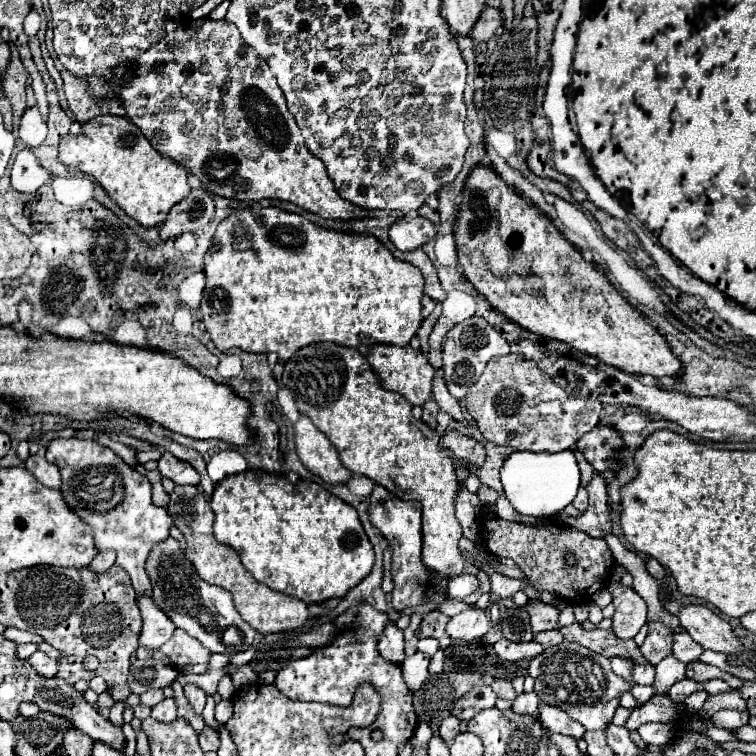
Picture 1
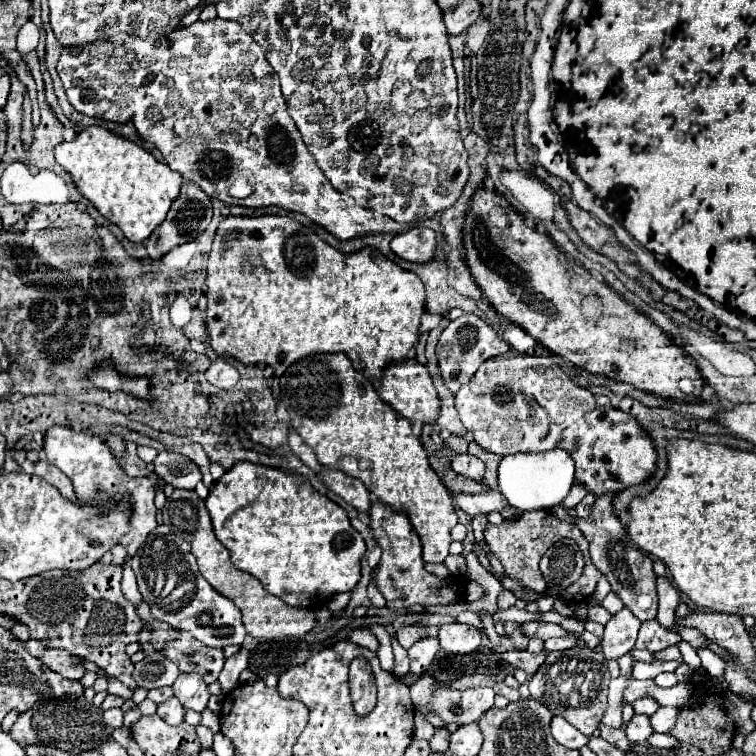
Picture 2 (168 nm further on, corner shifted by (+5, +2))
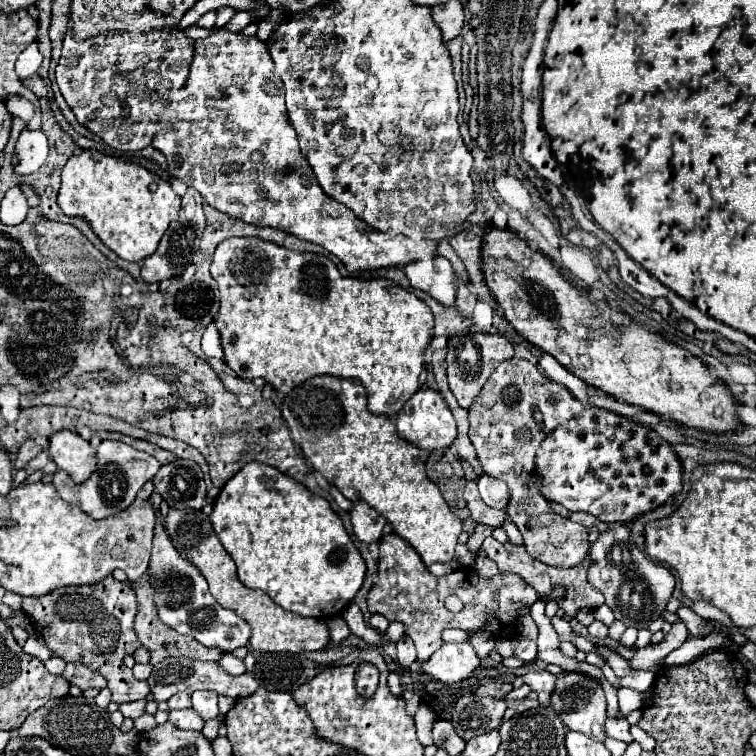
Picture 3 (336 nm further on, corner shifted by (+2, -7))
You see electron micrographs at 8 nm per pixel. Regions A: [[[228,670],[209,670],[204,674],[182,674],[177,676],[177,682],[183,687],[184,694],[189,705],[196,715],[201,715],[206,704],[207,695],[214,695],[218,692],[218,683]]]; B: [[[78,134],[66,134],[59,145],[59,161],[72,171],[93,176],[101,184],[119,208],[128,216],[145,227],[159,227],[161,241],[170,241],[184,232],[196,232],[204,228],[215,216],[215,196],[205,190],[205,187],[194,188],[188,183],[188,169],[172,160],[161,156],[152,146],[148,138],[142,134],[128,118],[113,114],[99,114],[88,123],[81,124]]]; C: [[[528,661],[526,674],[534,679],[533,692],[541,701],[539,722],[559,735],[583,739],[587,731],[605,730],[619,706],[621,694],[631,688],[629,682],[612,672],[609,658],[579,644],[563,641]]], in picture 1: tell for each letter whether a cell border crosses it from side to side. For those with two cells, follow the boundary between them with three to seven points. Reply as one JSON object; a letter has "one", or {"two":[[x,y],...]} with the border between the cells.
{"A":{"two":[[183,687],[188,683],[194,683],[207,694]]},"B":{"two":[[193,189],[167,212],[160,227]]},"C":{"two":[[541,703],[549,703],[552,706],[563,709],[587,730]]}}

